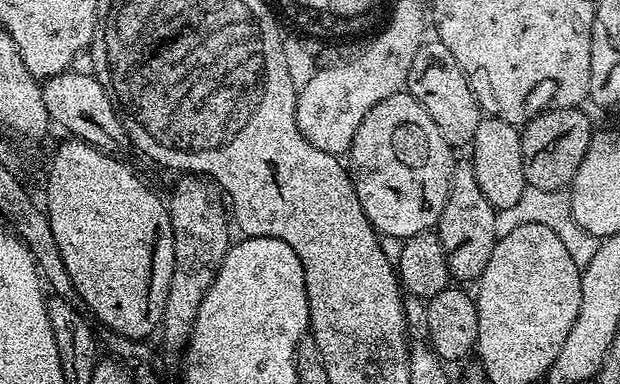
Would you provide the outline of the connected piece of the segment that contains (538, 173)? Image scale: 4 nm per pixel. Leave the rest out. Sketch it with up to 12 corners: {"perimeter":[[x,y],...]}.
{"perimeter":[[552,105],[523,124],[524,181],[563,191],[594,126],[579,106]]}

